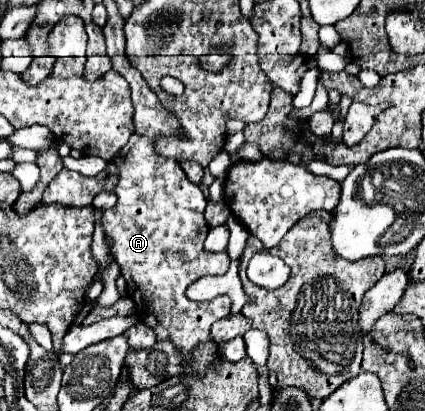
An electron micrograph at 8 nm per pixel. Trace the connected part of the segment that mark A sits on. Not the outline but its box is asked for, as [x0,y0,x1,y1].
[102,134,230,358]

